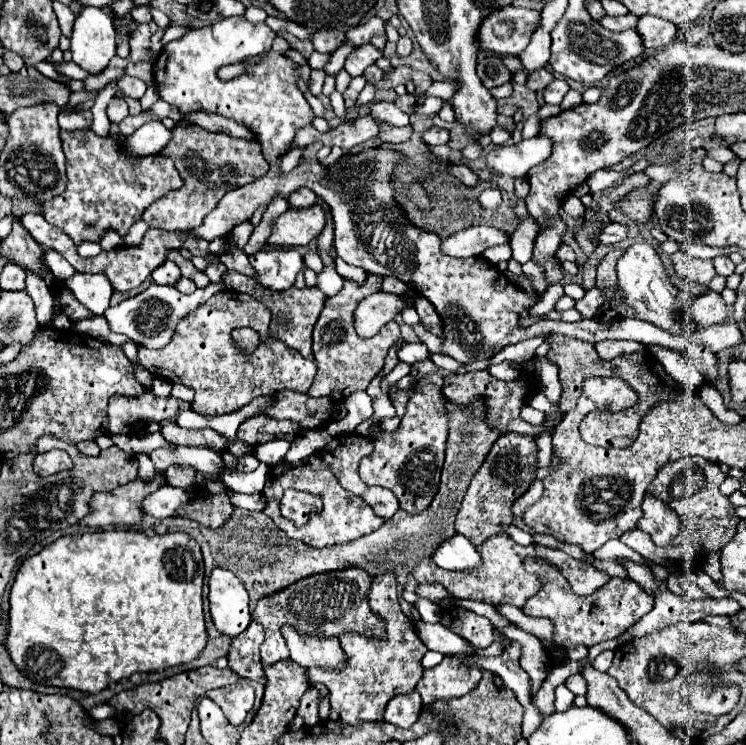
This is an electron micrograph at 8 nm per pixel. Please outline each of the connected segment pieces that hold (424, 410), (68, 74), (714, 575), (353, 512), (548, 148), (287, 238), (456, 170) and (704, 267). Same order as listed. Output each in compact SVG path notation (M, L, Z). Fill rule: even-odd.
M424 384L424 388L410 398L400 426L394 432L382 432L382 436L374 438L374 452L360 460L358 474L368 486L384 486L392 490L404 512L420 514L430 506L438 492L446 436L448 414L444 412L444 396L438 386Z
M52 62L52 66L54 66L54 70L60 74L60 76L64 76L66 80L84 80L86 76L88 76L88 72L82 72L74 62L60 62L58 66Z
M712 552L706 558L708 564L704 564L704 572L714 580L714 582L722 582L722 572L720 572L720 560L718 560L718 552Z
M312 454L306 456L294 464L282 462L278 466L272 466L268 470L268 480L266 480L266 488L262 492L268 500L268 506L264 510L264 514L268 518L272 518L272 522L284 530L292 540L302 540L308 546L314 548L324 548L324 546L332 546L332 544L346 544L350 540L356 540L360 536L366 536L374 530L378 530L384 524L384 518L376 516L374 510L358 496L354 496L352 492L346 492L338 482L334 482L334 476L330 476L330 468L326 468L326 464L322 464L322 456L320 454ZM294 488L294 490L304 490L310 494L316 494L322 498L324 502L324 510L320 514L320 518L310 520L306 526L296 528L294 524L290 524L290 520L282 518L278 512L278 500L282 498L284 490Z
M544 134L522 140L520 144L502 146L488 154L488 166L500 176L524 178L532 166L542 164L552 154L552 140Z
M290 210L280 214L274 224L272 232L268 236L268 244L272 246L306 246L310 240L314 240L324 226L324 220L316 220L314 212L304 210L292 210L290 220Z
M454 164L454 166L448 168L448 172L452 176L456 176L460 182L464 182L466 186L474 186L478 182L478 176L468 166L464 166L464 164Z
M678 250L670 256L674 272L686 282L686 284L706 284L714 278L716 270L712 260L702 260L696 256L686 254L684 250Z

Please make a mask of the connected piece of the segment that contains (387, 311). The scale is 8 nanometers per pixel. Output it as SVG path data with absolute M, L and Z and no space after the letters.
M376 292L366 296L354 310L354 328L360 338L372 338L384 324L394 320L396 312L406 308L406 300L398 294Z

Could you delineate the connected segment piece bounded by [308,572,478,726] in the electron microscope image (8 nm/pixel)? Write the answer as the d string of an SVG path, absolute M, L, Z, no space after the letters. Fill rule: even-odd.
M386 572L372 578L372 586L368 590L368 604L374 614L378 614L386 622L386 636L376 638L368 634L344 632L338 636L340 646L346 654L346 668L344 670L328 670L328 668L310 668L308 678L310 682L320 682L330 690L330 720L340 720L344 724L360 724L360 722L380 722L384 716L384 708L388 700L396 694L412 692L422 678L420 660L426 650L436 650L442 654L476 654L478 650L468 644L464 638L456 636L442 624L426 624L414 622L402 612L398 602L398 586L396 578Z

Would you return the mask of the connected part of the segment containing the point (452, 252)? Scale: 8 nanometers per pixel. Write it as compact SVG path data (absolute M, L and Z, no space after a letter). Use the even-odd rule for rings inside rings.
M472 226L442 240L442 254L452 258L480 256L486 248L510 242L500 230L490 226Z

